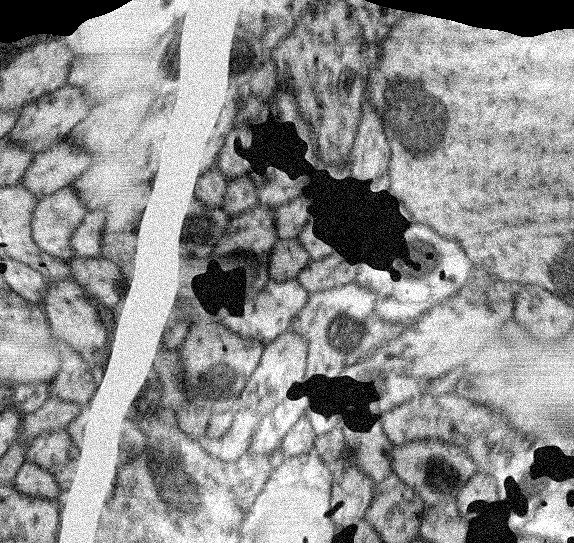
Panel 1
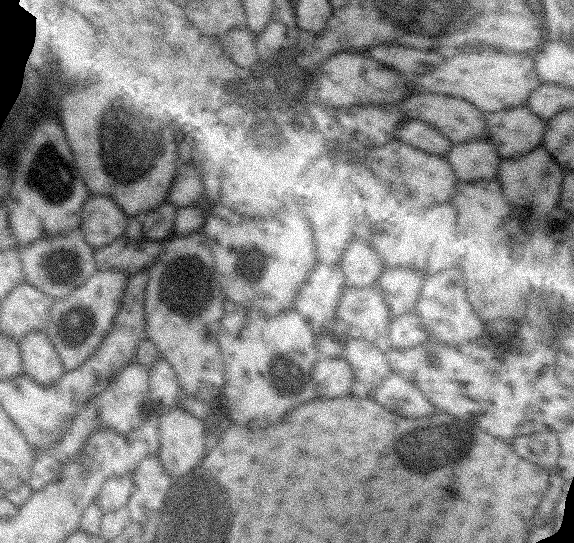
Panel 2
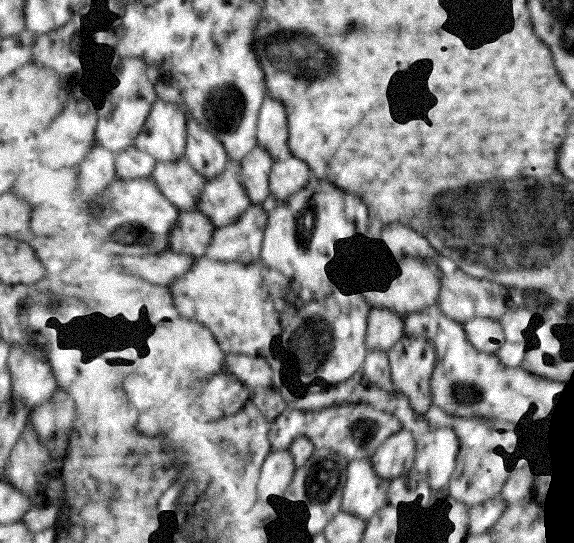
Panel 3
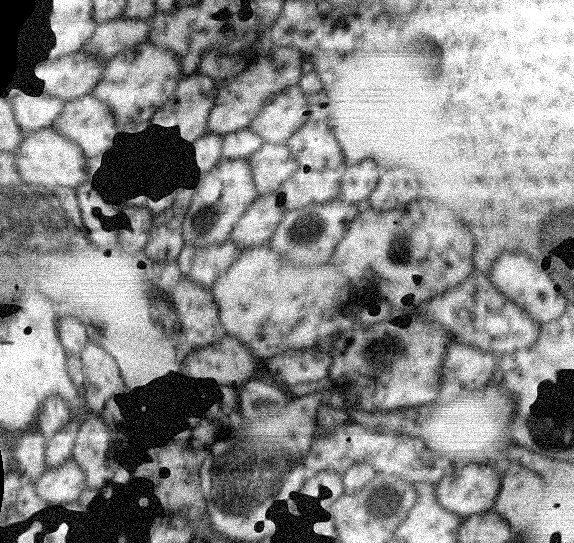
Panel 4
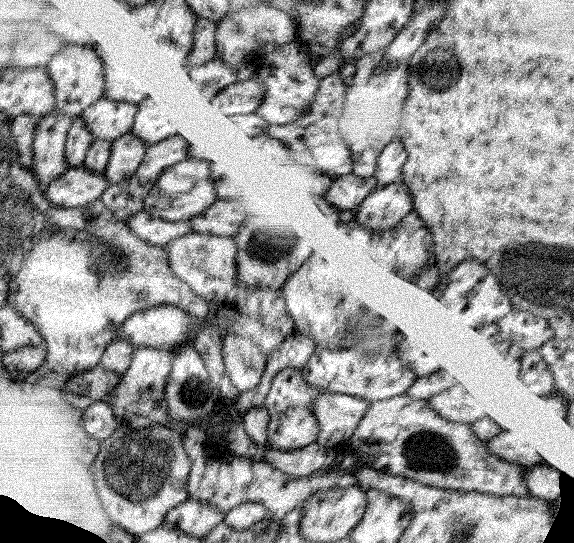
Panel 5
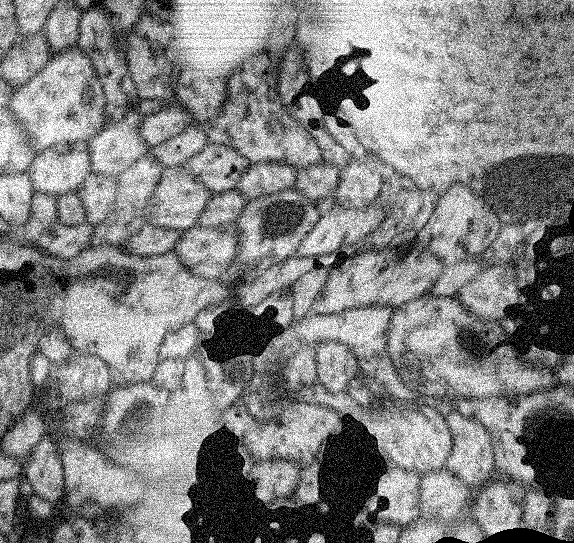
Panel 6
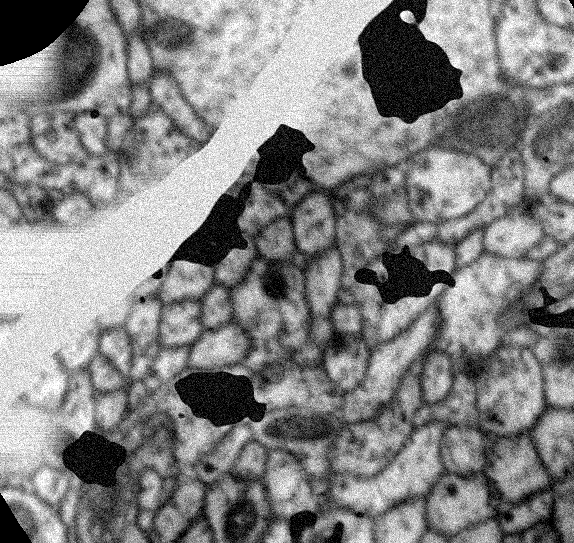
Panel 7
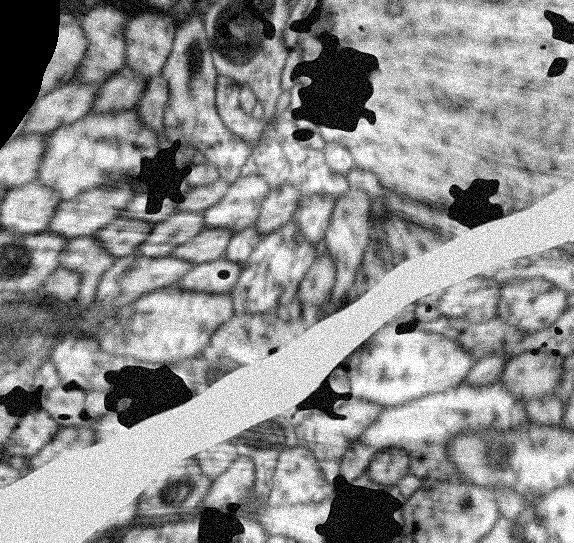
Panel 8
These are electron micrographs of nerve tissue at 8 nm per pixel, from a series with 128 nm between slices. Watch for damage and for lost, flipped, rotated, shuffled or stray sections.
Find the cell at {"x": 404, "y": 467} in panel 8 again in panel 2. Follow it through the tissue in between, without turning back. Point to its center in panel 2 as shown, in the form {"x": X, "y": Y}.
{"x": 183, "y": 306}

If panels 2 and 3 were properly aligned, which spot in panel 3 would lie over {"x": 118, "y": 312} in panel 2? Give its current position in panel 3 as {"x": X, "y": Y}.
{"x": 348, "y": 399}

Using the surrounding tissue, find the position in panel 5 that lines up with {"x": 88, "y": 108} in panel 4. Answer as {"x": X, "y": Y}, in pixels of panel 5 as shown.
{"x": 99, "y": 58}

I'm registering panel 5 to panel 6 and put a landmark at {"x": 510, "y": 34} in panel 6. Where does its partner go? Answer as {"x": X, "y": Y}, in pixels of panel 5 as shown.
{"x": 571, "y": 101}

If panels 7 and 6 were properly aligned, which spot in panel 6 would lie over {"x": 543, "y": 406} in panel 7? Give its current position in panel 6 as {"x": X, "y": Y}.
{"x": 435, "y": 469}

